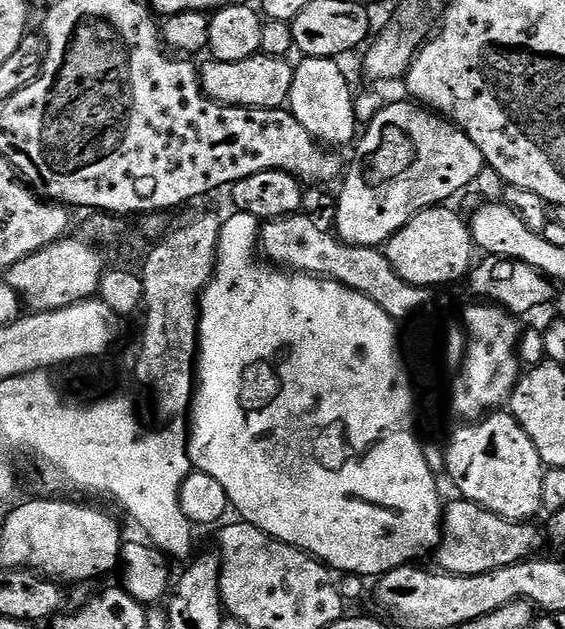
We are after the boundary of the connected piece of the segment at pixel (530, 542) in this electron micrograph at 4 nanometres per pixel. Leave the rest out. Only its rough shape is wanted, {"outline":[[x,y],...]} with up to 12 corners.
{"outline":[[474,501],[444,506],[436,568],[479,575],[534,556],[543,533]]}

